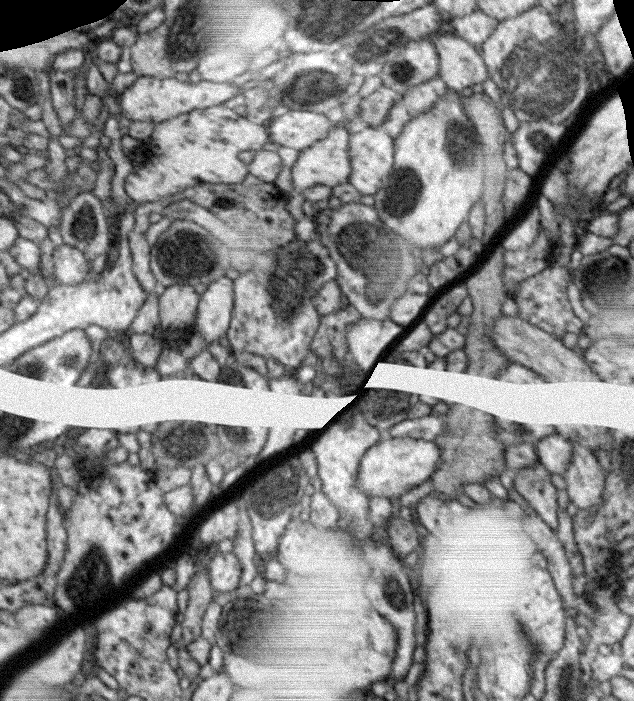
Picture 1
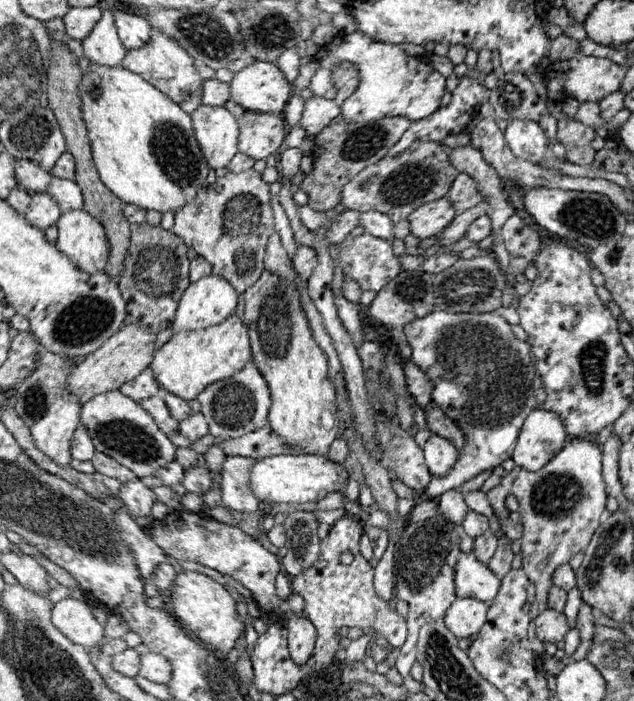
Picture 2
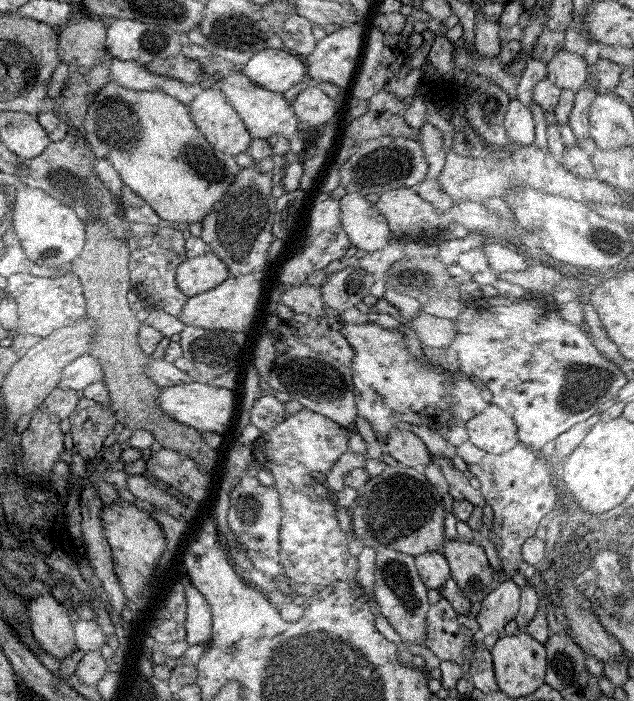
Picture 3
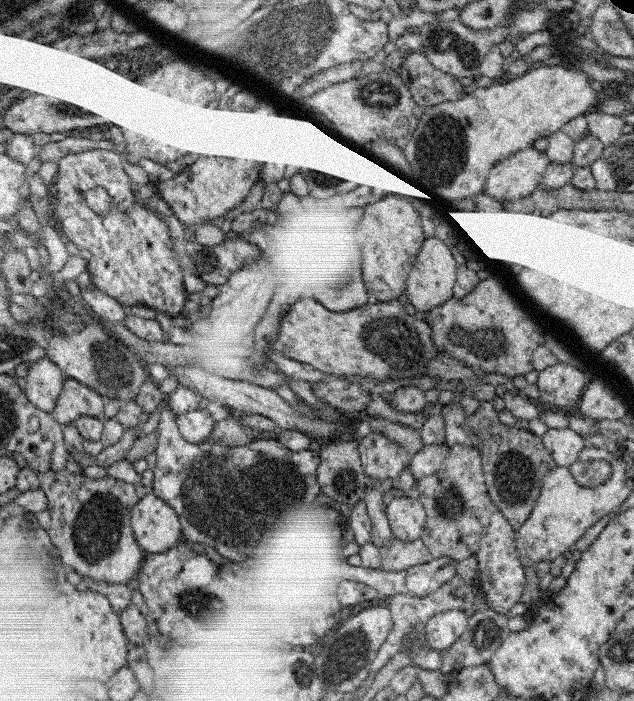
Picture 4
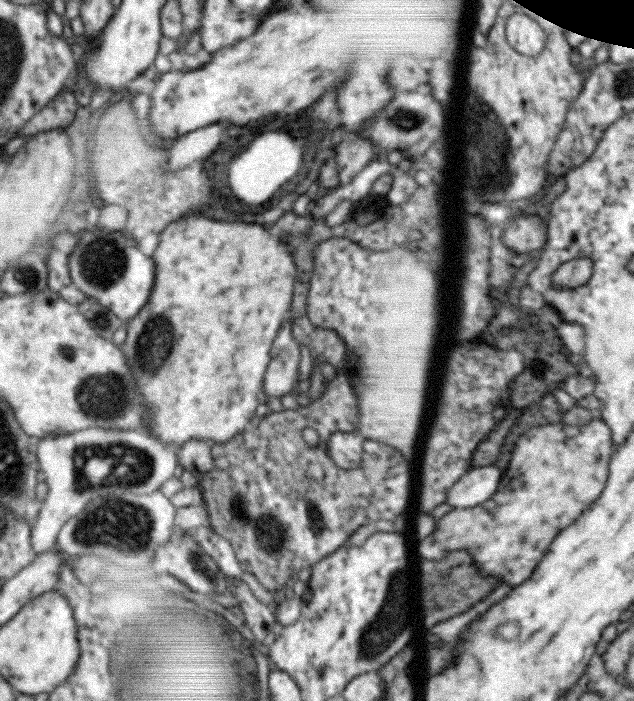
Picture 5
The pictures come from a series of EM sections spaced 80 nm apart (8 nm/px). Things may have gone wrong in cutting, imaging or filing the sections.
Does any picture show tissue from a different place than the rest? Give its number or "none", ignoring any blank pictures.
5

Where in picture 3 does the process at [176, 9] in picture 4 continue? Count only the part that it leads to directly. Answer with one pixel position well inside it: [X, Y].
[53, 629]

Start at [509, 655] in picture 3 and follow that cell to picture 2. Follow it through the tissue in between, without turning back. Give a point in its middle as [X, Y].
[581, 688]

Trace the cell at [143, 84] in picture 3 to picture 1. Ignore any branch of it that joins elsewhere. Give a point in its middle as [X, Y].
[417, 100]

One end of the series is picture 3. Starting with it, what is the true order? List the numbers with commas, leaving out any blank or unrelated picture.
3, 1, 2, 4

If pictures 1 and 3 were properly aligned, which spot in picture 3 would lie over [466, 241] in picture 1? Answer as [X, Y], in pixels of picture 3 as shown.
[136, 208]

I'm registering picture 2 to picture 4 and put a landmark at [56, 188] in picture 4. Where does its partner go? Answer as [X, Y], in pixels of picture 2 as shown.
[305, 687]

